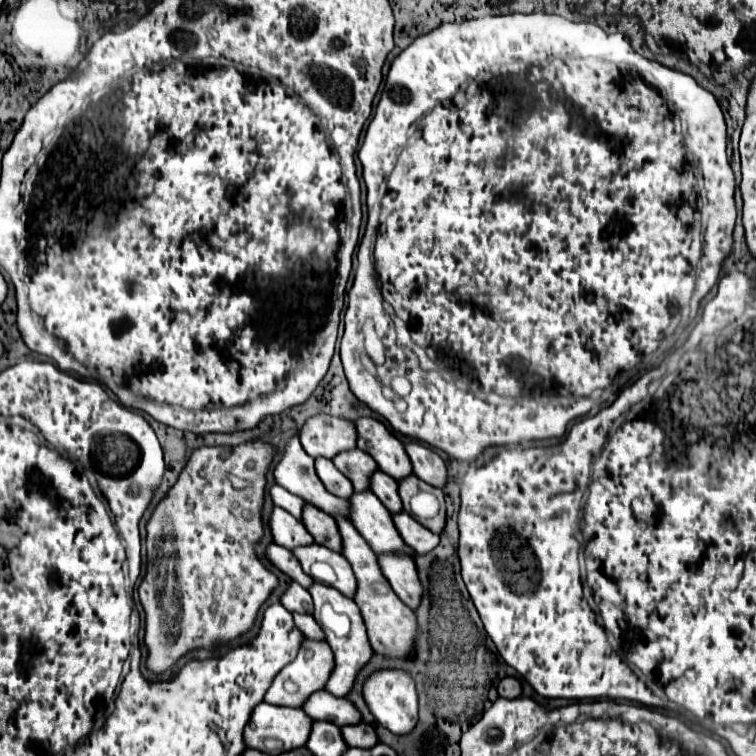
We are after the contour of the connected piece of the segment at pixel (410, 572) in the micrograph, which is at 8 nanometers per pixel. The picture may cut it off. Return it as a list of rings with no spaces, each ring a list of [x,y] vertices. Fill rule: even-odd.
[[[385,553],[379,555],[379,565],[397,597],[415,611],[423,597],[423,585],[419,581],[413,559],[401,553]]]

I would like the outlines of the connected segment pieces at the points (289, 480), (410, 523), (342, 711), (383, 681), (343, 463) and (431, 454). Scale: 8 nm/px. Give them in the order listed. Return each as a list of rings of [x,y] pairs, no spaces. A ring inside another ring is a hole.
[[[299,437],[289,439],[283,459],[275,467],[275,481],[293,495],[299,495],[307,503],[325,511],[327,515],[351,519],[349,499],[341,499],[325,489],[315,473],[313,459],[303,451]]]
[[[399,513],[399,515],[393,515],[393,521],[395,521],[395,527],[399,529],[403,541],[411,549],[415,549],[417,553],[421,553],[421,555],[429,553],[429,551],[433,551],[439,545],[439,535],[431,533],[429,529],[425,529],[411,515]]]
[[[327,691],[313,693],[307,705],[303,705],[303,711],[315,721],[331,721],[339,727],[359,725],[363,721],[361,713],[349,699],[339,699]]]
[[[387,669],[373,673],[365,685],[363,685],[363,697],[375,715],[375,719],[381,723],[381,727],[389,729],[395,735],[407,735],[417,725],[417,691],[415,683],[409,673],[399,669]]]
[[[361,449],[343,451],[333,459],[335,467],[347,475],[347,479],[353,483],[355,491],[369,491],[371,489],[371,475],[379,469],[373,457],[363,453]]]
[[[415,441],[407,443],[405,449],[407,449],[407,455],[411,457],[415,475],[419,479],[423,479],[425,483],[443,489],[445,483],[447,483],[445,461],[433,449],[429,449],[429,447],[421,445],[421,443],[415,443]]]

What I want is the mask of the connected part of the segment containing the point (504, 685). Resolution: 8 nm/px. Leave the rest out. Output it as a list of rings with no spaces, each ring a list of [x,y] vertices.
[[[505,677],[499,687],[499,697],[505,697],[505,699],[517,699],[521,695],[521,683],[515,679],[515,677]]]

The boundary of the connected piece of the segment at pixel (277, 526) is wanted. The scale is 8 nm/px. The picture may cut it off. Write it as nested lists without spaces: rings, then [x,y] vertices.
[[[281,507],[273,509],[269,523],[271,523],[271,533],[273,533],[275,543],[289,549],[289,551],[313,543],[313,537],[305,529],[305,525]]]

